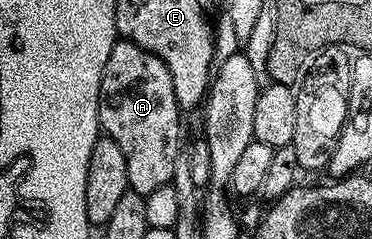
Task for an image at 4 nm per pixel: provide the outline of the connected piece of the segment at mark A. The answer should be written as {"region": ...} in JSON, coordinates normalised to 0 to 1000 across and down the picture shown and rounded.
{"region":[[[317,159],[277,289],[266,506],[272,548],[331,623],[341,657],[347,795],[395,820],[465,762],[487,632],[487,494],[492,469],[470,423],[460,305],[417,222],[395,222],[349,163]]]}

